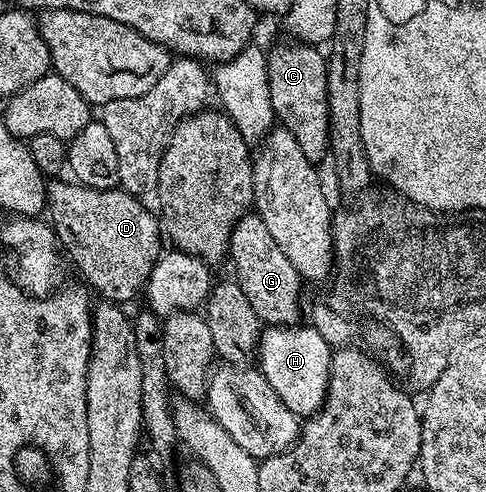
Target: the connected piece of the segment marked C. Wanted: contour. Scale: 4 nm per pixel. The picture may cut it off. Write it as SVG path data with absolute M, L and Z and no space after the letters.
M293 39L285 40L267 52L267 80L270 86L271 107L275 111L277 122L292 133L307 159L318 165L329 154L327 58L317 46L310 46Z

